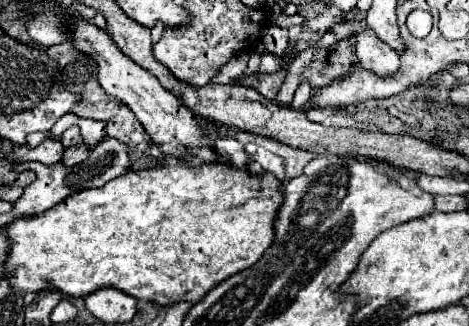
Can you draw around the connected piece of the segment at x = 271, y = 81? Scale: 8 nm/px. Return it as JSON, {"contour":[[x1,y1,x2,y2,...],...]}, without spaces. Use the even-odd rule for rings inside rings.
{"contour":[[284,70,266,74,266,76,262,76,262,78,258,78,258,74,252,74,252,76,244,78,242,84,244,84,244,86,250,86,250,88,256,88,264,98,274,100,274,98,276,98,276,92,278,92,278,88,280,88,280,84,284,82,284,76,286,76]]}

